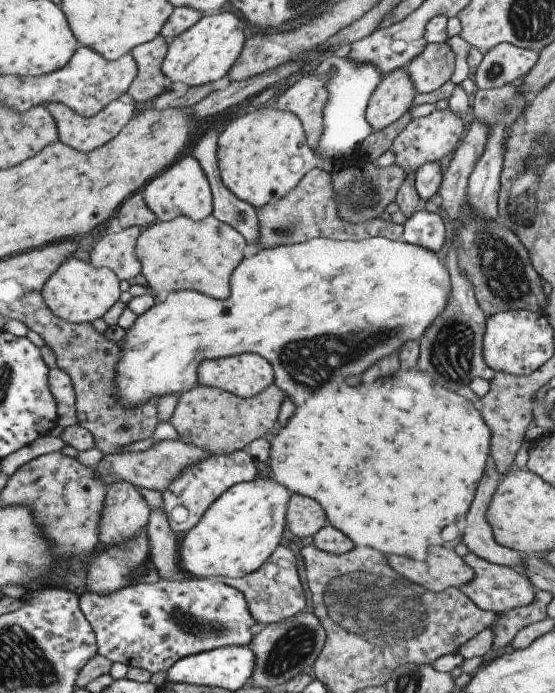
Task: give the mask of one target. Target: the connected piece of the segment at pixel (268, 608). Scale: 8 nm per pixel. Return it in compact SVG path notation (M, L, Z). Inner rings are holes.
M277 545L268 559L255 572L241 578L223 578L225 584L236 588L244 596L250 615L259 624L269 624L281 619L287 619L303 611L307 602L303 595L303 588L297 577L295 556L289 548Z

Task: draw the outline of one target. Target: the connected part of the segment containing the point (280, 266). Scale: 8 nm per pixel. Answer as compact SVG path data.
M369 237L354 241L334 241L326 238L317 238L289 246L278 246L258 251L251 258L244 258L231 272L229 277L229 296L225 300L211 300L197 291L173 291L162 301L156 301L151 308L138 314L129 328L124 330L123 346L118 348L118 359L114 366L114 388L116 400L124 409L133 409L147 401L158 401L167 395L180 395L190 388L197 386L197 367L203 360L213 360L231 357L241 352L255 352L265 358L273 372L275 372L275 386L287 396L295 407L311 401L311 392L315 390L335 390L341 386L345 376L363 372L369 364L395 352L405 340L419 338L424 330L442 311L450 291L450 280L445 270L443 260L440 261L434 252L399 241L390 241L385 237Z

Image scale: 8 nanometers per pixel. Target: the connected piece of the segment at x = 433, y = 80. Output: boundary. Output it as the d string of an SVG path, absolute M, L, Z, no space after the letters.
M429 43L405 66L417 93L431 92L450 80L454 69L454 54L446 43Z

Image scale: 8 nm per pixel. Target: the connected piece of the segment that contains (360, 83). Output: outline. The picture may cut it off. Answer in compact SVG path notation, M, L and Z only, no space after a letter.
M332 53L315 62L314 75L326 76L328 99L322 110L322 133L318 138L316 152L318 157L328 157L339 163L339 158L357 153L365 136L372 132L364 117L364 110L370 94L376 88L383 73L373 65L351 63L346 58L337 58Z

